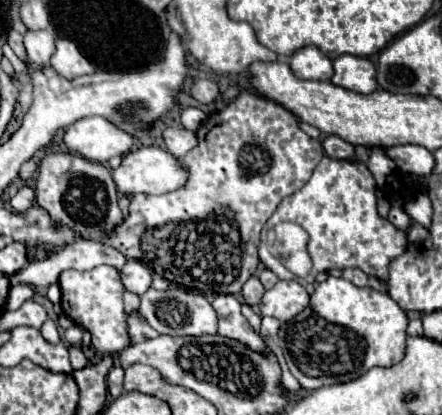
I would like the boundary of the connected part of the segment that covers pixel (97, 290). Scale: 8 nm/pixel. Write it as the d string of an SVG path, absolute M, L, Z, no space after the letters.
M98 266L88 272L80 270L66 270L58 278L58 286L62 290L62 310L64 314L82 330L88 330L92 334L92 346L94 350L104 354L122 352L128 344L128 314L122 304L122 278L120 272L112 266Z

